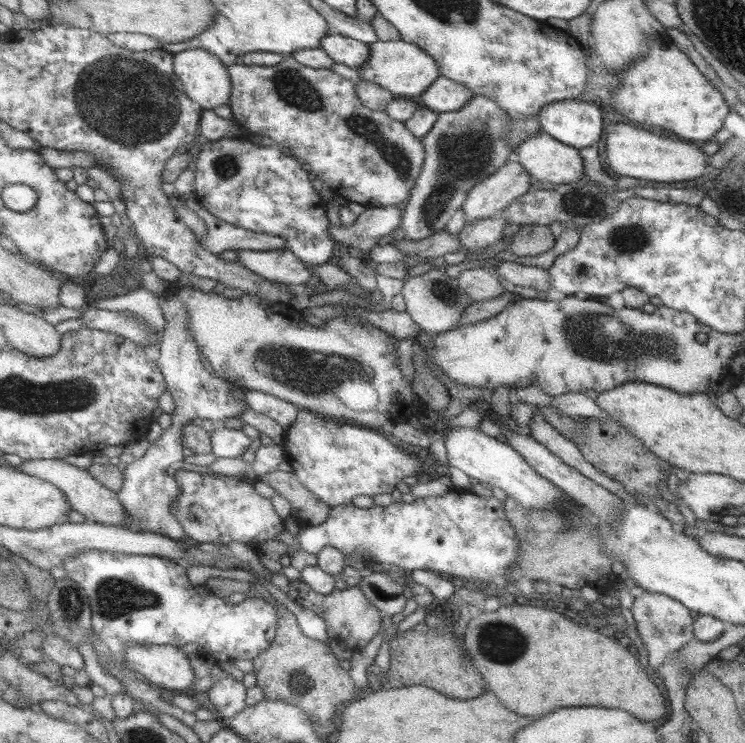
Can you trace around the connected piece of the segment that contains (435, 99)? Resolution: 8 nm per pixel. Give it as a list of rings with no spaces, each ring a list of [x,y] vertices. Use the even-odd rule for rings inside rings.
[[[442,75],[423,95],[426,106],[436,112],[454,112],[462,110],[472,102],[476,93],[465,84]]]

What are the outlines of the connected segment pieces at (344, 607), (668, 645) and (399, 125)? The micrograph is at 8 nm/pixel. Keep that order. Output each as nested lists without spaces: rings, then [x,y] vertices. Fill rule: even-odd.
[[[303,577],[291,581],[289,595],[304,606],[313,608],[321,614],[338,635],[355,652],[364,650],[384,629],[384,613],[376,606],[360,586],[336,589],[330,594],[314,590]]]
[[[643,591],[641,596],[634,599],[631,606],[633,617],[637,625],[638,633],[642,636],[644,644],[650,652],[650,666],[658,672],[662,662],[665,662],[672,654],[676,654],[687,646],[690,640],[694,640],[694,620],[692,612],[682,603],[669,596]]]
[[[293,55],[279,58],[276,64],[270,66],[250,66],[242,62],[231,65],[229,69],[234,81],[233,99],[231,102],[234,119],[241,126],[244,126],[252,134],[253,138],[258,138],[258,136],[254,136],[254,134],[264,134],[264,136],[267,137],[272,136],[275,145],[284,144],[284,148],[290,148],[298,158],[308,160],[308,164],[312,166],[312,170],[318,172],[318,174],[326,180],[326,183],[333,188],[335,193],[345,197],[349,201],[359,202],[369,207],[389,207],[403,206],[403,202],[411,199],[413,190],[417,187],[417,183],[427,161],[425,142],[419,136],[416,136],[404,122],[394,120],[394,117],[390,116],[388,111],[374,110],[366,106],[359,95],[357,87],[354,86],[352,79],[344,78],[342,74],[338,74],[338,72],[334,72],[334,70],[329,68],[318,69],[312,68],[311,66],[304,66],[304,64]]]

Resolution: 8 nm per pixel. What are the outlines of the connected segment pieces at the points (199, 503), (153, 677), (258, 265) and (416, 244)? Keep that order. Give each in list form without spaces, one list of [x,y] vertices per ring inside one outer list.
[[[178,469],[177,482],[181,485],[181,496],[177,498],[173,506],[174,514],[182,521],[190,541],[194,543],[227,544],[231,542],[245,542],[255,550],[259,550],[260,544],[265,540],[278,538],[278,534],[287,528],[286,519],[277,511],[273,498],[266,498],[256,490],[256,486],[248,481],[242,481],[237,477],[213,474],[209,476],[200,472]]]
[[[130,643],[127,664],[140,672],[151,683],[170,690],[194,687],[196,672],[192,660],[182,647],[165,644]]]
[[[289,248],[274,251],[238,251],[240,261],[268,280],[284,284],[306,284],[314,276],[308,265]]]
[[[447,230],[433,234],[429,239],[419,241],[404,238],[396,246],[403,254],[417,254],[417,256],[432,259],[438,258],[438,256],[446,256],[450,252],[463,250],[463,242],[460,235],[454,236]]]

